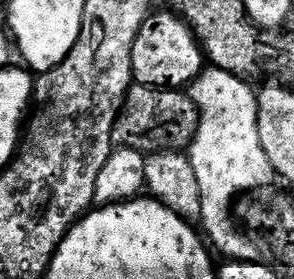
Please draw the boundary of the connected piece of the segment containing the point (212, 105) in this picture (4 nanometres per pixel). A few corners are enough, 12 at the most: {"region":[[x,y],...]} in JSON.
{"region":[[207,67],[188,88],[200,228],[227,261],[253,261],[232,215],[276,180],[258,97]]}

